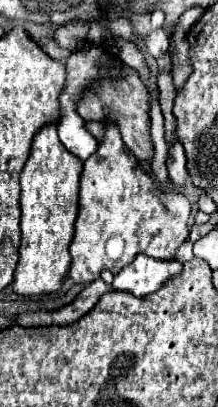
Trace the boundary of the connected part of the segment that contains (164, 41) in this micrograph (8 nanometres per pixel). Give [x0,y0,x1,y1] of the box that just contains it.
[144,28,168,58]

